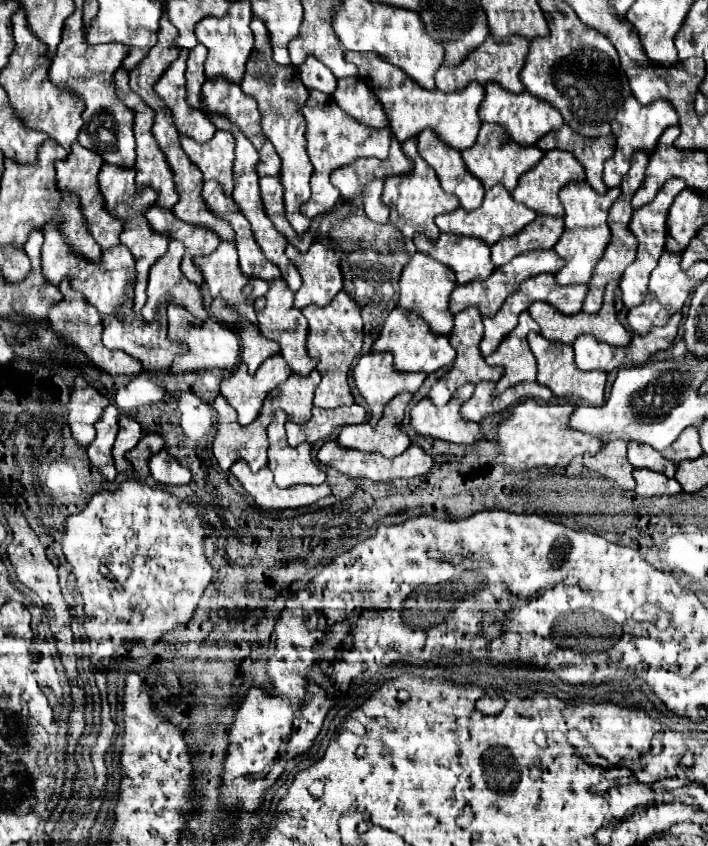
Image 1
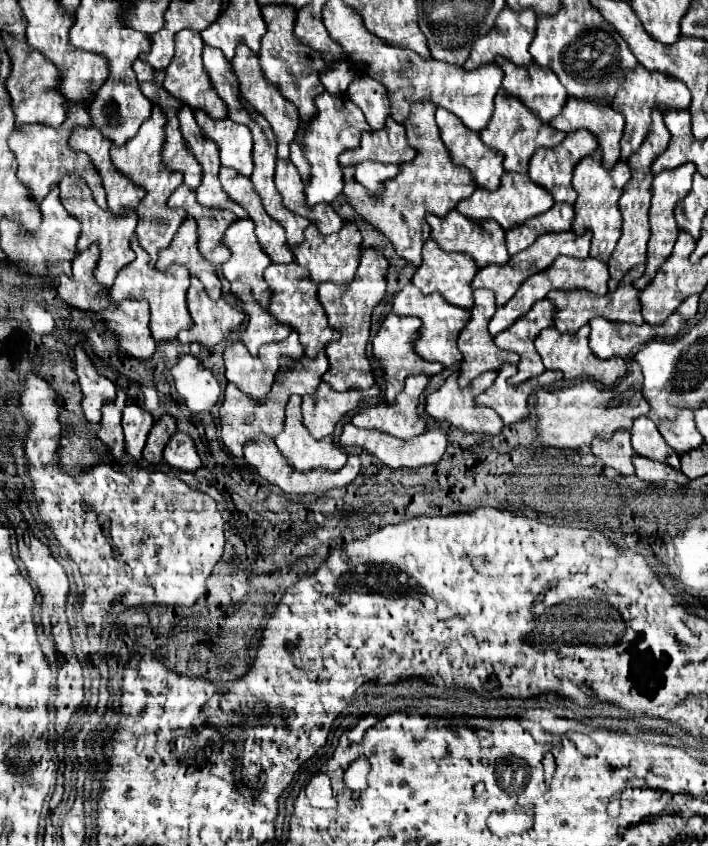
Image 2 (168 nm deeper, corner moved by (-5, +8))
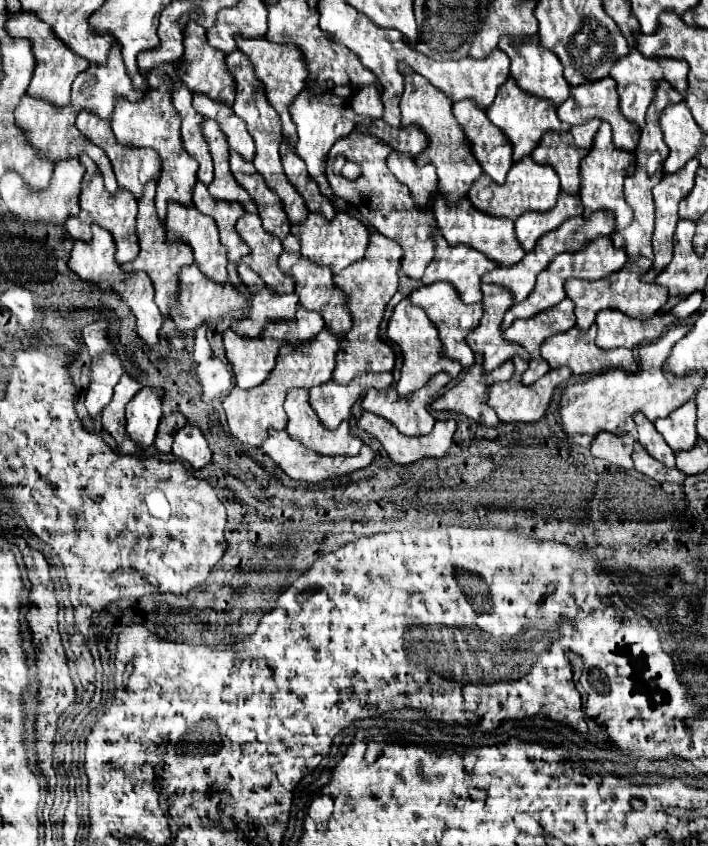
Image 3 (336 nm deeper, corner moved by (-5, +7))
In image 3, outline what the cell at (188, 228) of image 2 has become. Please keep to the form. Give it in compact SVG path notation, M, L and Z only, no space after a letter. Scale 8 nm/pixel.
M173 203L167 209L167 231L169 231L169 239L183 239L185 243L189 243L193 247L195 261L207 277L211 277L219 283L227 281L227 253L219 241L217 225L209 215L197 211L195 207L185 207L185 205Z

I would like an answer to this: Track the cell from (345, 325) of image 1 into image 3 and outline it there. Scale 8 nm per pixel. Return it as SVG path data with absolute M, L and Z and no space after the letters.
M371 231L365 259L349 265L349 269L343 269L341 273L335 275L337 287L341 287L349 297L347 307L351 309L353 317L353 327L349 329L349 333L345 333L341 341L341 349L337 355L337 369L333 373L333 379L337 379L337 383L341 385L349 383L359 373L391 371L395 365L395 349L381 339L379 323L383 321L387 303L397 291L399 263L401 263L401 247L395 241L383 237L381 233Z

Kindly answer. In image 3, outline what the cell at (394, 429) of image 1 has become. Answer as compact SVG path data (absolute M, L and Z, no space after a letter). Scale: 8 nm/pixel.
M437 373L435 377L431 377L431 381L429 381L429 385L427 385L425 389L415 391L413 395L403 397L403 399L397 395L397 391L395 391L393 387L381 389L381 391L369 389L361 405L363 405L365 411L375 413L375 415L385 417L387 421L391 421L391 423L393 423L401 433L405 433L405 435L427 435L427 433L431 433L433 423L435 423L435 419L433 419L433 415L429 413L427 407L429 407L429 403L439 395L439 391L441 391L447 383L451 383L451 377L449 377L447 373Z

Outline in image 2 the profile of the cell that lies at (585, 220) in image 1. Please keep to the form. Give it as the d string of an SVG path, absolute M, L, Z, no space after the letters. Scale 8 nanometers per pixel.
M599 150L593 156L587 156L585 160L581 160L577 164L577 168L573 170L573 188L577 192L577 200L575 200L575 220L573 220L571 230L575 234L591 232L593 238L591 238L589 256L597 258L601 262L607 262L621 236L621 214L617 208L617 200L619 200L623 188L617 188L611 178L611 172L601 166Z

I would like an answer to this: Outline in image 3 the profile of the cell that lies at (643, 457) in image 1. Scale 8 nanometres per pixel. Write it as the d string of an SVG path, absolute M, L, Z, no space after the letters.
M635 413L635 425L639 433L639 443L645 447L645 451L651 453L651 457L661 461L663 465L675 467L675 455L671 447L665 443L665 439L657 433L655 425L643 413Z

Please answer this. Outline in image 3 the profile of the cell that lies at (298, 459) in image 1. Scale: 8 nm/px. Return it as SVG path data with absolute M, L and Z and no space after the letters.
M289 389L287 399L285 399L285 411L289 415L289 425L287 425L287 433L297 439L299 443L303 443L307 449L315 449L321 455L357 455L363 441L351 433L349 423L341 423L337 429L325 429L317 417L317 413L313 413L313 407L309 405L309 389Z

